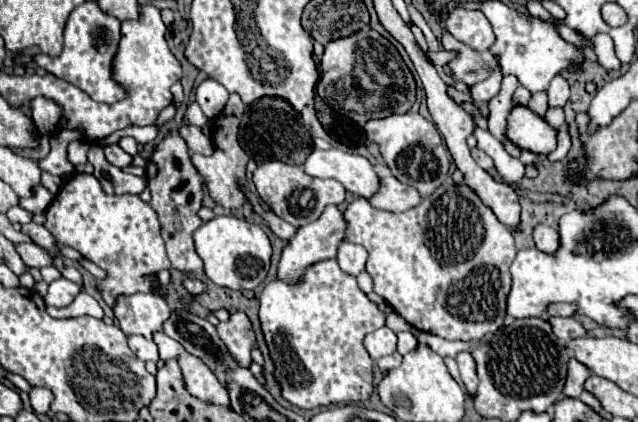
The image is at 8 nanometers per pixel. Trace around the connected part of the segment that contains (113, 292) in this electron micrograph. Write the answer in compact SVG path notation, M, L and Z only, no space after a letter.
M72 175L66 179L60 193L54 197L52 205L46 209L46 229L54 235L56 243L62 243L66 247L78 249L86 259L102 267L108 277L98 281L98 289L104 297L104 301L112 307L118 295L132 295L138 291L150 293L152 289L152 277L160 269L170 269L170 261L166 257L164 241L160 237L160 223L156 217L156 211L144 203L138 195L108 195L104 193L100 181L94 175Z

